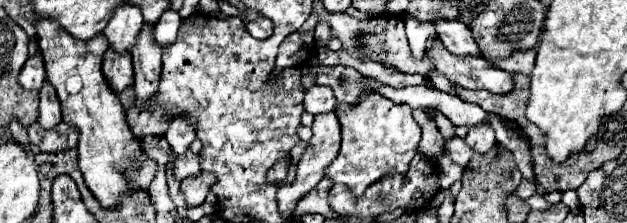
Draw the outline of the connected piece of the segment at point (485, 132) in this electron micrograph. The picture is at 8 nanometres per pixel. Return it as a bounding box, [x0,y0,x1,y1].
[464,124,496,154]

